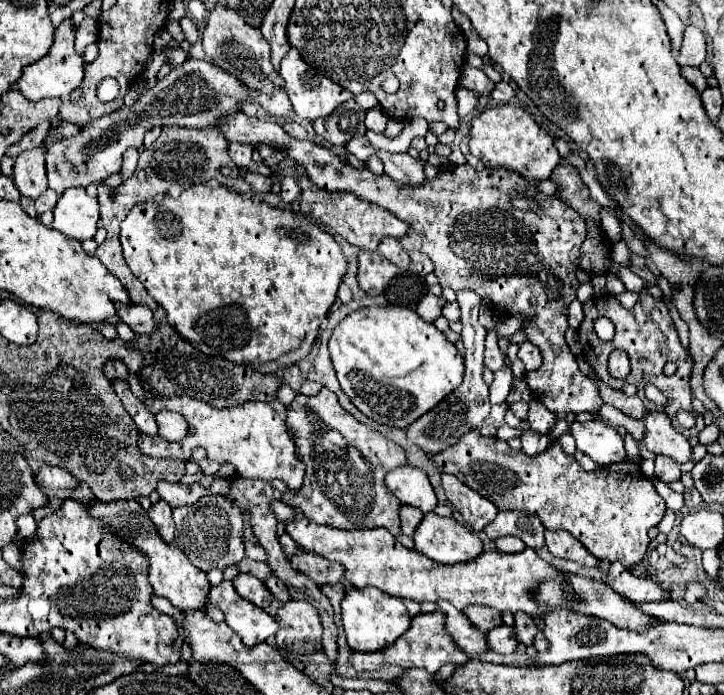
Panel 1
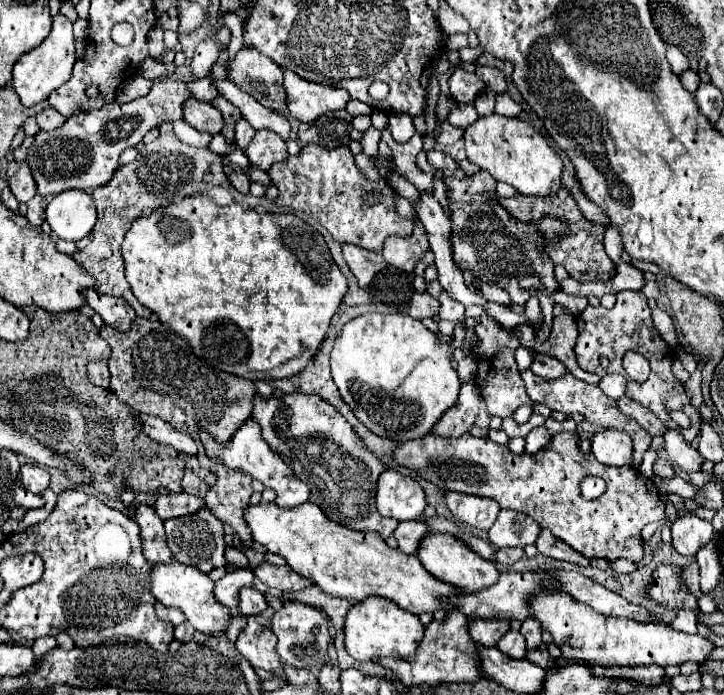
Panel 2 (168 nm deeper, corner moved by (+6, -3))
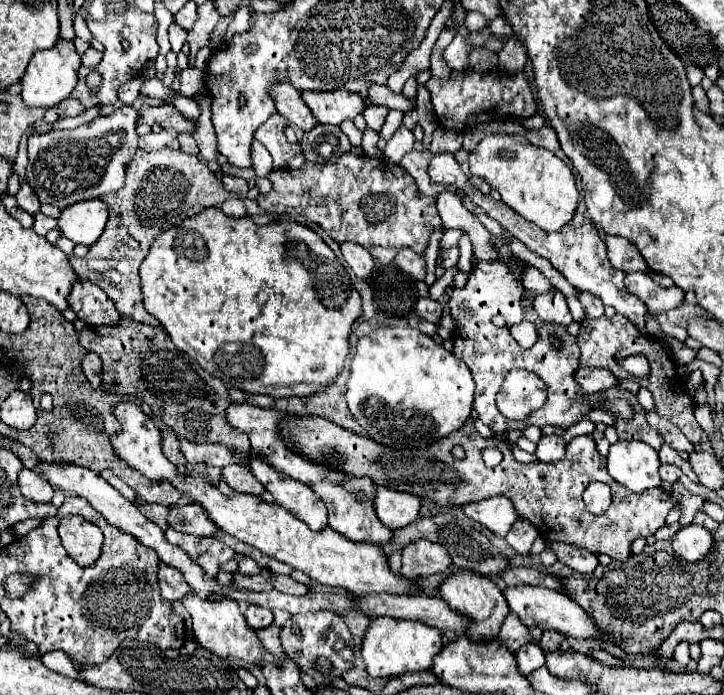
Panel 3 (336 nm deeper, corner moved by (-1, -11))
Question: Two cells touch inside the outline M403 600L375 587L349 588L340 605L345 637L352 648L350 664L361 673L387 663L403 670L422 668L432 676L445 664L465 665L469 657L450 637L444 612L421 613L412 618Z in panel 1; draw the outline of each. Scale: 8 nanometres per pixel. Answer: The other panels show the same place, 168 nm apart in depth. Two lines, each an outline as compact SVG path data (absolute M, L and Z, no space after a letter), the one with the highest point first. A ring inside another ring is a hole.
M375 587L361 590L349 588L341 602L342 626L347 642L355 652L377 652L396 643L412 624L412 617L405 607L404 599L386 595Z
M441 610L429 614L418 614L412 618L412 624L408 632L401 636L400 639L397 639L392 646L370 653L352 651L350 664L361 673L374 671L387 663L398 666L403 670L422 668L432 676L445 664L463 666L467 663L469 657L458 648L457 643L450 637L449 631L445 627L445 619L445 614Z

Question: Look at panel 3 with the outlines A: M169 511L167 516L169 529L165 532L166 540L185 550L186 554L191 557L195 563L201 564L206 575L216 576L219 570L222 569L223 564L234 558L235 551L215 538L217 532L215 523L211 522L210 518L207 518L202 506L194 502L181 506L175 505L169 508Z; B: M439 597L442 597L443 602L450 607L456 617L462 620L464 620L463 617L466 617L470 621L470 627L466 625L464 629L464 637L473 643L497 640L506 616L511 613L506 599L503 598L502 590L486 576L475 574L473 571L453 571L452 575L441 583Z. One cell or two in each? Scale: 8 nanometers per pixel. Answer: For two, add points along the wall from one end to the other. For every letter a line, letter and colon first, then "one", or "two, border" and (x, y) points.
A: two, border (169, 527), (171, 526), (175, 530), (196, 536), (214, 537)
B: one

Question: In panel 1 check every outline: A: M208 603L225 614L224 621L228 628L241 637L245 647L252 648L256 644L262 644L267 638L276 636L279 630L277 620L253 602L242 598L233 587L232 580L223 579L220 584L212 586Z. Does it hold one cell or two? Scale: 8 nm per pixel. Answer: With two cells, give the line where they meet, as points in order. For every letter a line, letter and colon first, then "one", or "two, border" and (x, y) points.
A: one

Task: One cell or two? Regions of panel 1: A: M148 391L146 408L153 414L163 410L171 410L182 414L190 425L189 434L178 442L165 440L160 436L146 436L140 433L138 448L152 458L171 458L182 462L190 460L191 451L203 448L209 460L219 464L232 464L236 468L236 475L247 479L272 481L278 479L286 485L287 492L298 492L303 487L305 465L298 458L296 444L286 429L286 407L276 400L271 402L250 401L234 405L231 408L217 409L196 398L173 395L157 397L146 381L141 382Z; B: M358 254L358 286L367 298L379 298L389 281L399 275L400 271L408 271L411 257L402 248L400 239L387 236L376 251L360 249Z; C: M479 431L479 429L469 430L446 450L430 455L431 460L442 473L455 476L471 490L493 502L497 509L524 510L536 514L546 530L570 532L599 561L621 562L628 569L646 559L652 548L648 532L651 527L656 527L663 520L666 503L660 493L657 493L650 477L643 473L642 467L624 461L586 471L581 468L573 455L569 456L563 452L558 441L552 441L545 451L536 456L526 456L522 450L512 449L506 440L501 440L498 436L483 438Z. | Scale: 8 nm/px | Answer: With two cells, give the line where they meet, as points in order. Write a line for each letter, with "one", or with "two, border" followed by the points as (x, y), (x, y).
A: one
B: two, border (375, 251), (391, 261), (400, 270)
C: one

